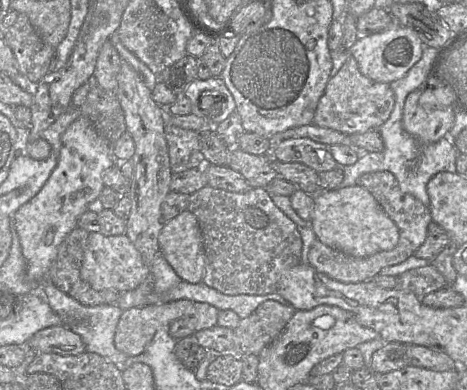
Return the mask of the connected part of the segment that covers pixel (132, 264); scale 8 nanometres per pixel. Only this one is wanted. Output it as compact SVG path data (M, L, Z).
M91 232L84 251L81 278L97 291L116 290L127 292L136 289L150 275L140 252L126 234L105 236L101 232Z

